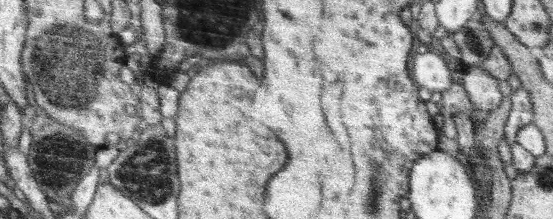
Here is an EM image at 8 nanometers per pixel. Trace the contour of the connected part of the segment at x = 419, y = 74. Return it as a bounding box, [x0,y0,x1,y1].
[412,49,452,92]

